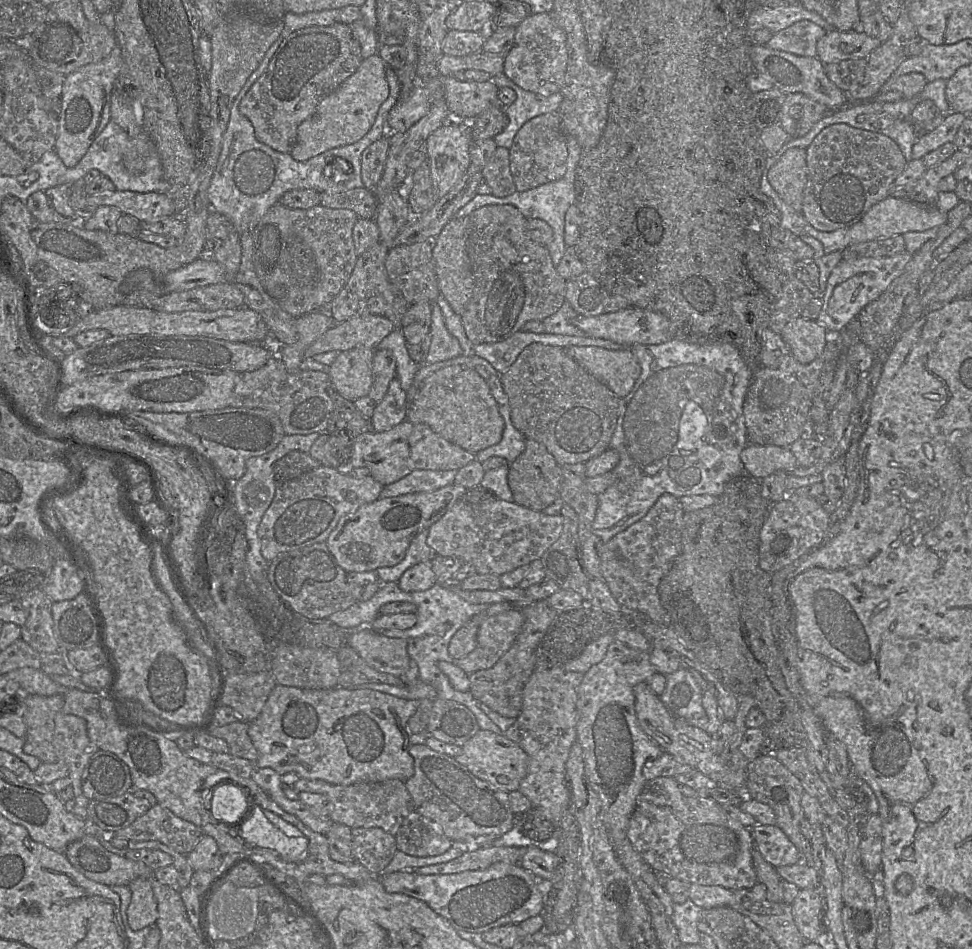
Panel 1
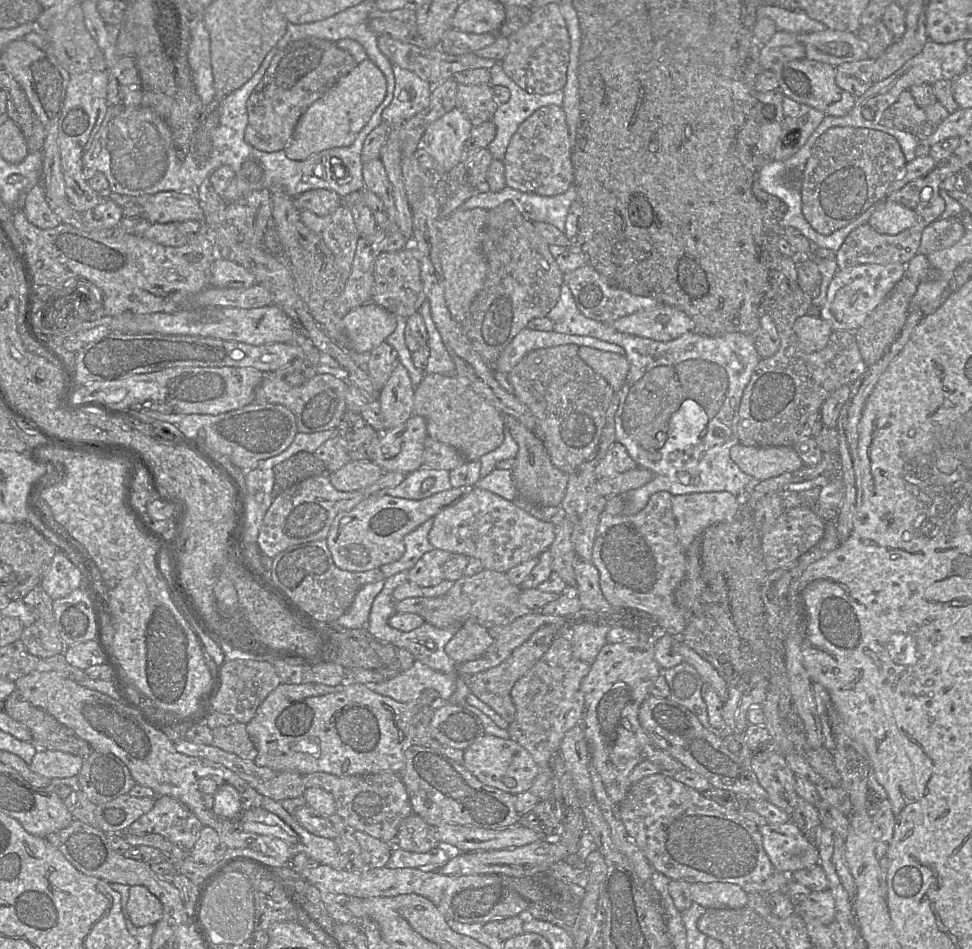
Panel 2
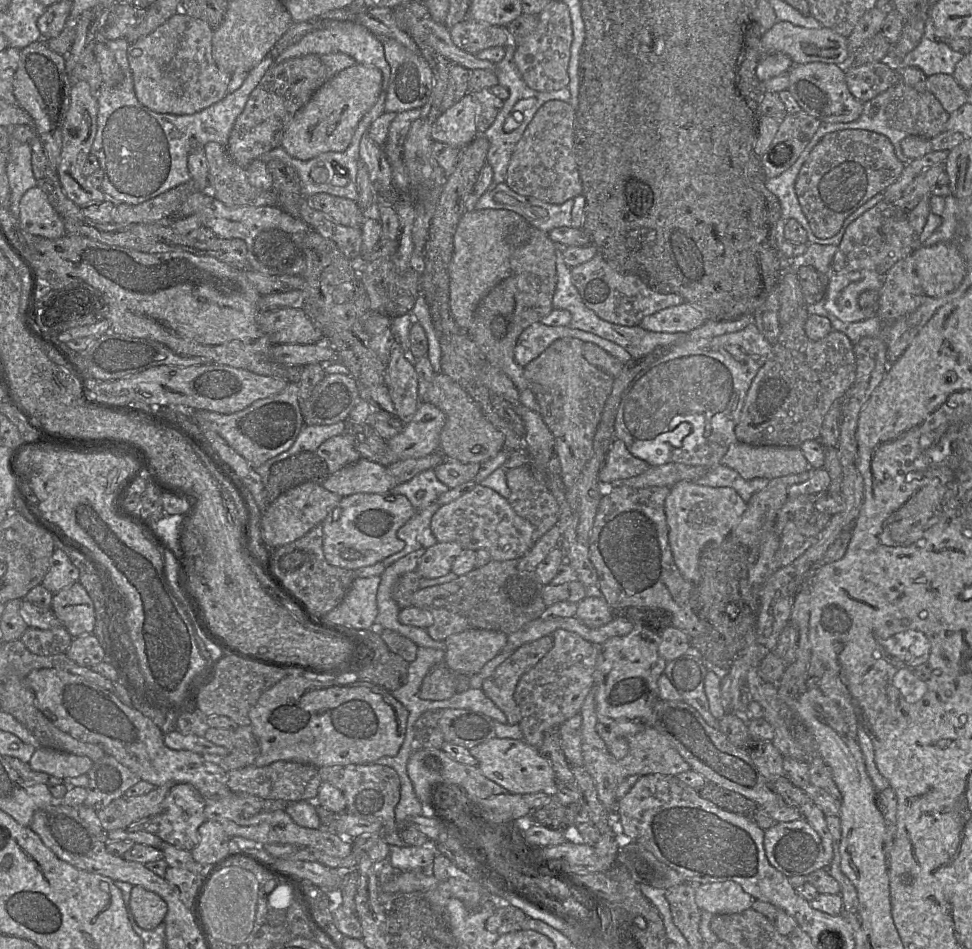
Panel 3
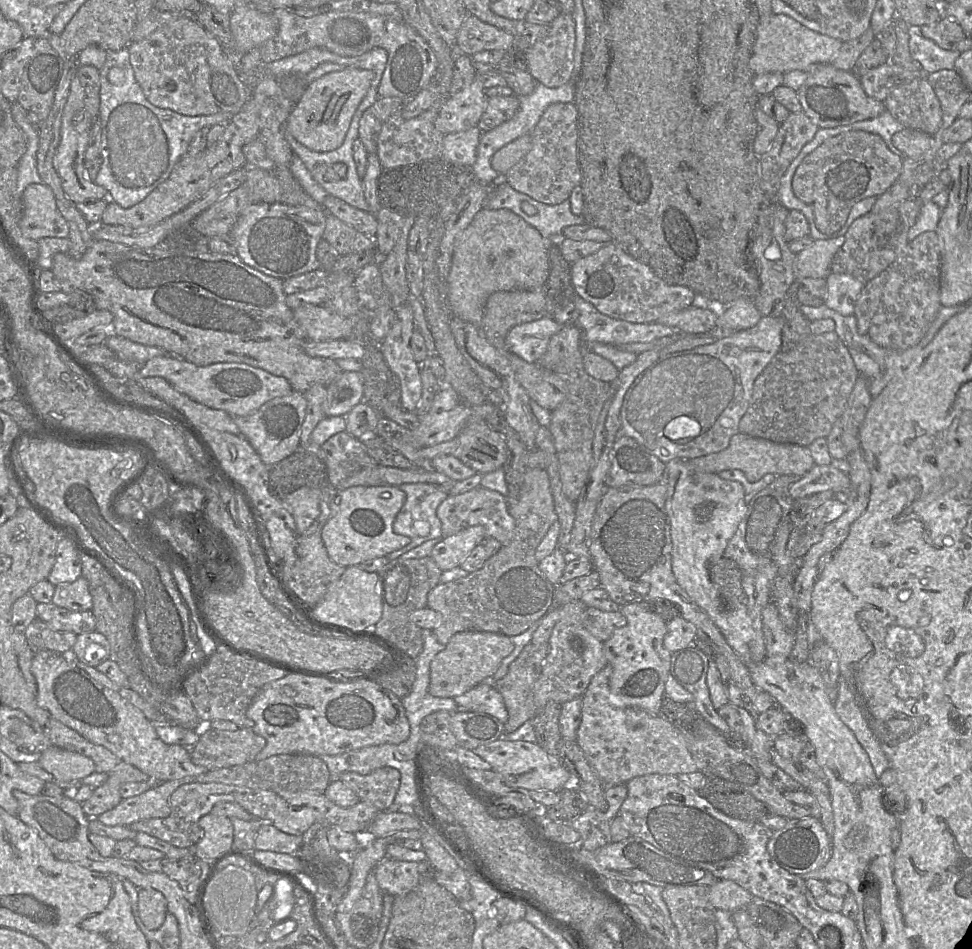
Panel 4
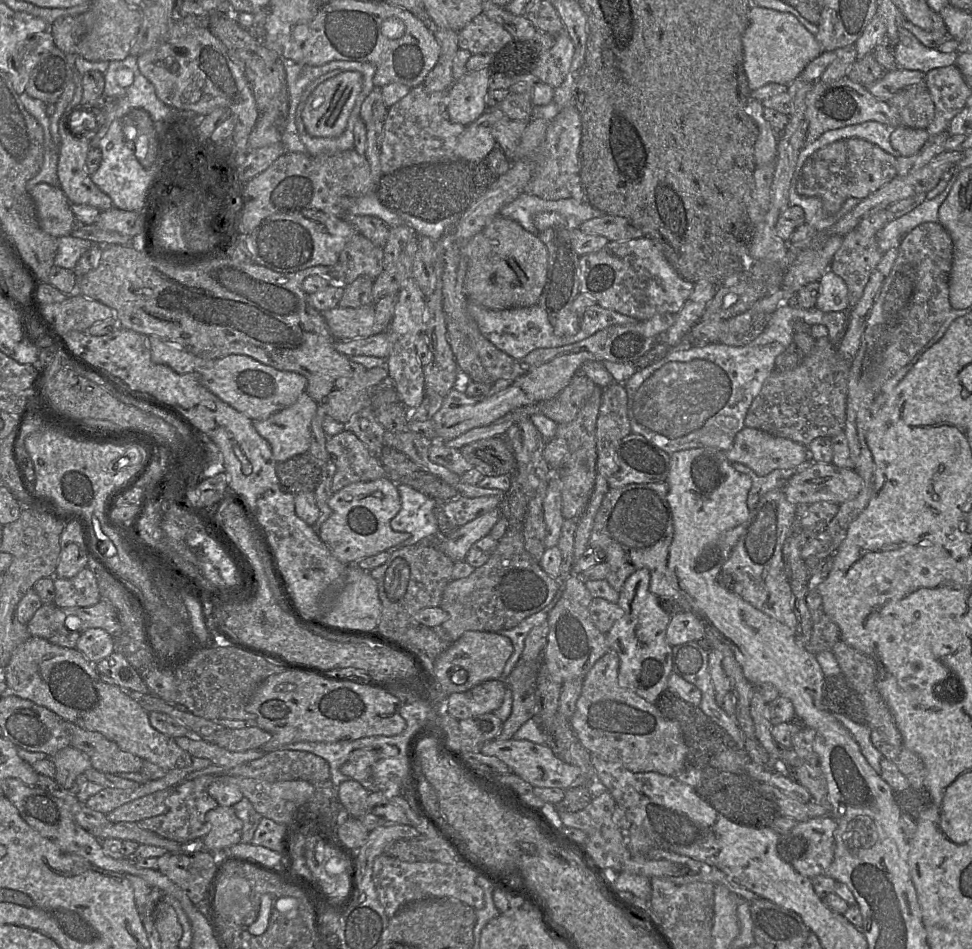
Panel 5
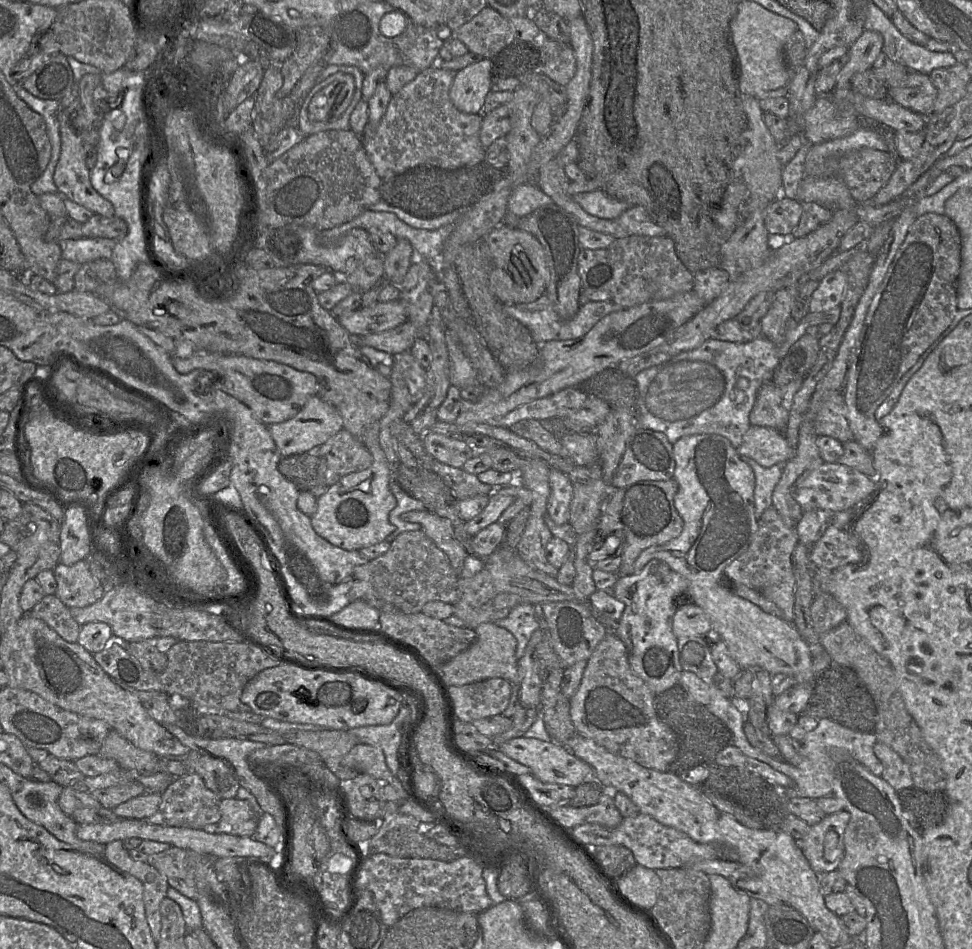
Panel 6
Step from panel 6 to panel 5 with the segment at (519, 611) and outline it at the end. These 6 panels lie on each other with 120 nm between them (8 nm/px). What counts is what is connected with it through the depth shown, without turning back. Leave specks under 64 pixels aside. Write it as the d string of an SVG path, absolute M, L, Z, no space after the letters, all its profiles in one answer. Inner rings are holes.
M539 611L525 618L518 625L516 625L511 629L497 631L497 633L499 634L507 636L511 640L514 648L512 655L505 664L501 680L504 680L505 682L505 679L511 673L511 671L521 658L525 646L525 639L528 633L534 627L539 626L544 621L546 621L547 616L548 616L547 611Z

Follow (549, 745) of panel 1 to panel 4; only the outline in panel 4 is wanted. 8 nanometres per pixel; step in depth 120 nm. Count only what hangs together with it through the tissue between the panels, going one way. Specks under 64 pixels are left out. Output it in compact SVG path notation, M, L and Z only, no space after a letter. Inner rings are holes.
M573 600L561 606L561 618L552 629L548 640L549 651L533 688L536 713L548 702L563 704L583 696L592 677L607 664L604 643L595 638L582 623L586 608L581 600Z

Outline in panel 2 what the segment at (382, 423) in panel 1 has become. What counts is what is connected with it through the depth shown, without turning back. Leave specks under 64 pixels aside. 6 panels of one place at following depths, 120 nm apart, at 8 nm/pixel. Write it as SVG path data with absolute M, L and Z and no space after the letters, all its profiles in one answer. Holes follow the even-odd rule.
M398 362L378 397L387 430L403 424L413 415L415 388L407 369Z

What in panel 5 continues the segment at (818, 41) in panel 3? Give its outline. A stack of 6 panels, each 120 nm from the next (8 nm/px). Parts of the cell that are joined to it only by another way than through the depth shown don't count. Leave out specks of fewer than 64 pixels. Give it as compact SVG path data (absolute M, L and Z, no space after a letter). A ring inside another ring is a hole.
M753 5L749 26L743 35L744 70L751 91L769 83L789 85L822 53L815 35L790 13Z

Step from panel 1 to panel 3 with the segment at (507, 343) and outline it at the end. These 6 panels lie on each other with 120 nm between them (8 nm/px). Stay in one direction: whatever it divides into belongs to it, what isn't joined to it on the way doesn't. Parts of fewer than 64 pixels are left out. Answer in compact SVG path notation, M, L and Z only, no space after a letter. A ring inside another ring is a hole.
M541 322L530 325L520 334L514 348L514 358L518 365L524 367L537 358L554 341L565 337L578 338L584 343L591 342L623 364L631 360L631 355L614 342L583 330L573 329L568 326L547 326Z

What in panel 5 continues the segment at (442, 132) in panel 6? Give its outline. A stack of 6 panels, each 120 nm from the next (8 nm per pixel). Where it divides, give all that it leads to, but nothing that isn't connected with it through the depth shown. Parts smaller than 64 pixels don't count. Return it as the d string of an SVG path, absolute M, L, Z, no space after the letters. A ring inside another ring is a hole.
M420 85L410 89L405 97L388 108L384 121L380 153L381 172L383 175L421 163L441 163L457 159L455 149L458 137L466 126L454 123L449 119L447 94L448 91L427 92L423 85Z

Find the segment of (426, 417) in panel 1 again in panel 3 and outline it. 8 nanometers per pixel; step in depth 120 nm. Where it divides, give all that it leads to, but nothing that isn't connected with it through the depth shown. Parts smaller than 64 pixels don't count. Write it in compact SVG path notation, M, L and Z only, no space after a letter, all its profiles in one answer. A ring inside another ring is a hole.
M442 373L436 374L424 402L433 404L445 414L446 421L440 433L439 449L445 458L463 464L481 464L504 449L504 435L486 419L471 396L450 377Z

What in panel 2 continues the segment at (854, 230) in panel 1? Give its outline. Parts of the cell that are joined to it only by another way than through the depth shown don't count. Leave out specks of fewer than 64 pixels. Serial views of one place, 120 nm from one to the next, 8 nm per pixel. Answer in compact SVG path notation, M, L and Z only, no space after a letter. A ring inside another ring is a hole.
M886 198L876 204L876 208L868 219L868 224L878 233L895 235L910 227L917 221L917 214Z

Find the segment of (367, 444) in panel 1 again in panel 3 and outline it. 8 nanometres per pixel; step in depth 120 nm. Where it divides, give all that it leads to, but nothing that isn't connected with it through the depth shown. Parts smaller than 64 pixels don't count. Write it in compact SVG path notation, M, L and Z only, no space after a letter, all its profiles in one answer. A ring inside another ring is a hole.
M421 402L415 414L404 421L403 430L387 441L398 460L421 458L440 449L445 414L429 402Z

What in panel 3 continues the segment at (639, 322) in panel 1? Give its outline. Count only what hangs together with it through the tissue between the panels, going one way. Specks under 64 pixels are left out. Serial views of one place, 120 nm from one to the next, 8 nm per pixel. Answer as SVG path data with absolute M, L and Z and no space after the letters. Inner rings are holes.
M687 302L645 316L638 324L651 332L688 333L705 323L702 313Z

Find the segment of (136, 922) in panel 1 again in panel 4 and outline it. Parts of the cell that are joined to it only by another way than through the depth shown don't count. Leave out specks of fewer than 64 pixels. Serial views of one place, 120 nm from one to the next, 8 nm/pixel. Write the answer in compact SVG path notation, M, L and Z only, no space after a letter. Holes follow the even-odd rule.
M138 888L138 914L148 930L158 930L167 914L165 896L154 888Z

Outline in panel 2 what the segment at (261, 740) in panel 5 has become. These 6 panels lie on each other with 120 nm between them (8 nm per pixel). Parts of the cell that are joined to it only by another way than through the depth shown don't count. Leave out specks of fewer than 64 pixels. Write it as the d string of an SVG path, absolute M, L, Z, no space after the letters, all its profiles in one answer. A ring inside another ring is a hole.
M236 722L229 726L218 726L211 732L212 745L245 760L253 761L257 757L258 751L247 733L246 724Z

